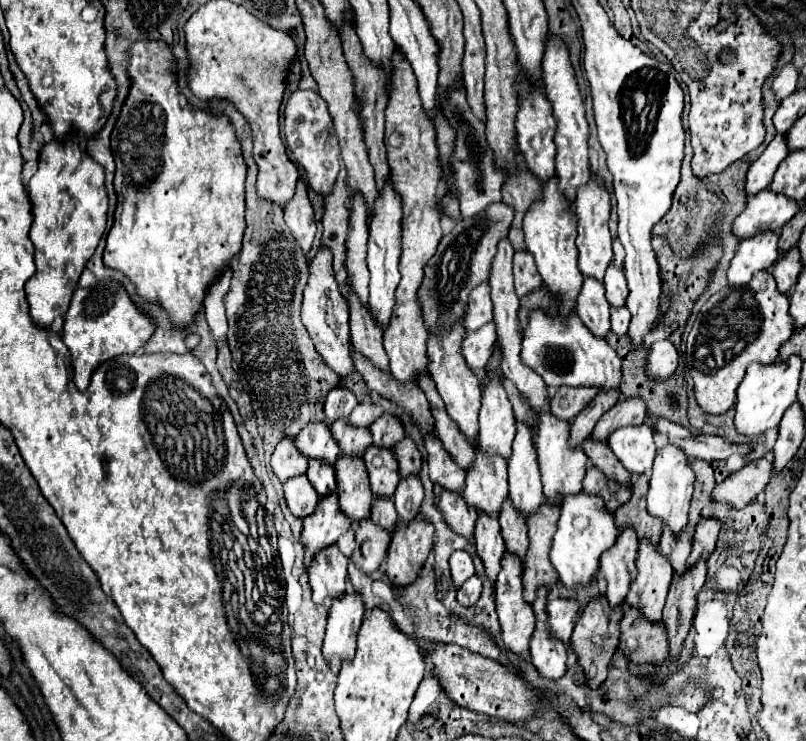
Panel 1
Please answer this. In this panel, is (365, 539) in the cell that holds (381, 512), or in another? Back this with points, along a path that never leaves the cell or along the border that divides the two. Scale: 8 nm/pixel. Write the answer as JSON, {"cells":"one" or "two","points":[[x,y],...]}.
{"cells":"two","points":[[370,518],[372,520],[372,523],[375,523],[377,526],[382,527],[382,529],[384,529],[385,532],[388,531],[388,533],[391,534]]}

